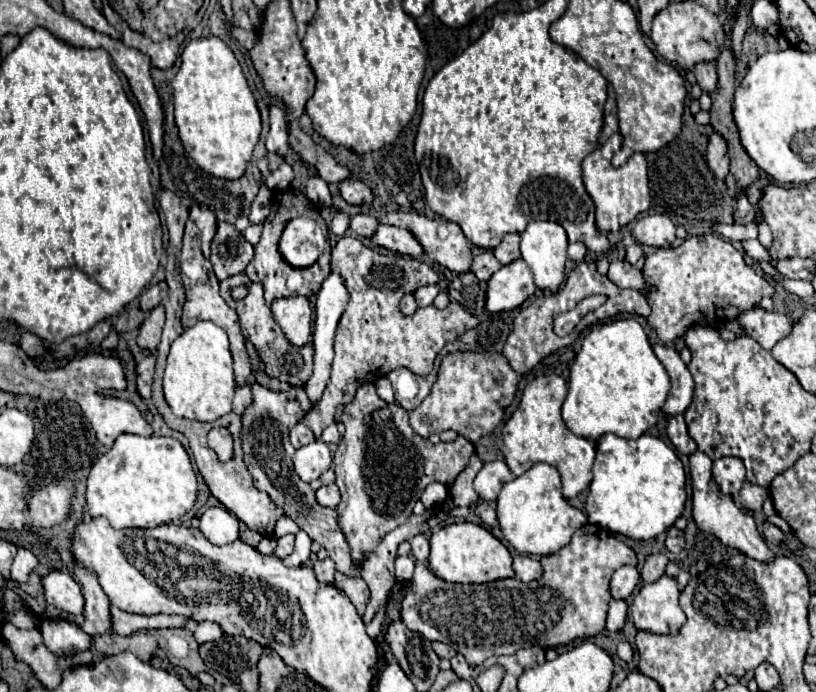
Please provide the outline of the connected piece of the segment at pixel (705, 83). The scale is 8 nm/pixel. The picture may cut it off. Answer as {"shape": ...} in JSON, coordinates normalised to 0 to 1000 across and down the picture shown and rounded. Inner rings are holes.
{"shape":[[[855,90],[850,95],[850,107],[853,107],[853,116],[863,133],[873,133],[877,127],[880,110],[877,110],[877,92],[875,90]]]}

